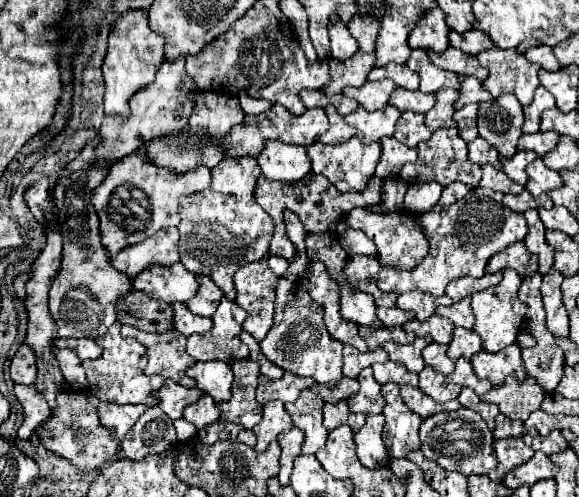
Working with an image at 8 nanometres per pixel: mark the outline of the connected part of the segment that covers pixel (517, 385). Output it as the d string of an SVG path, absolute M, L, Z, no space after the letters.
M527 376L525 380L507 378L503 386L491 388L487 394L481 396L483 402L497 404L501 414L505 414L511 420L527 420L533 410L539 410L541 400L545 398L545 392L539 388L537 380L533 376Z

